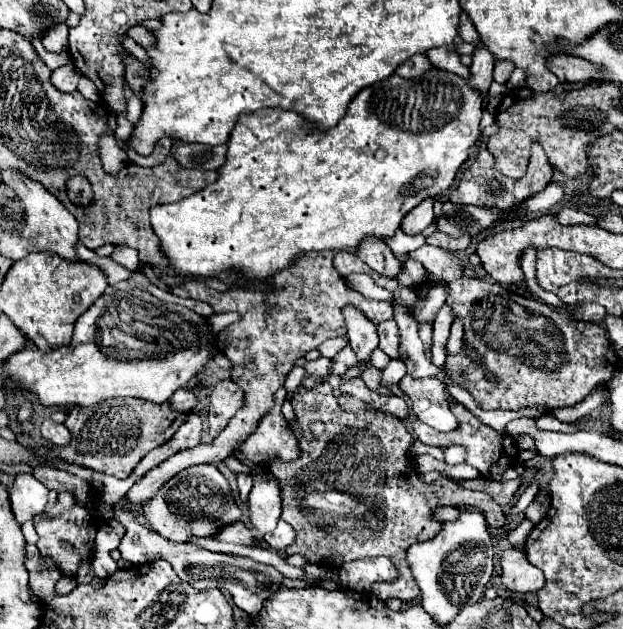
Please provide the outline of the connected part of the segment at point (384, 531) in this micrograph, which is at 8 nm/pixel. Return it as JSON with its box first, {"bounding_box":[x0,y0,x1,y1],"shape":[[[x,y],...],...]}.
{"bounding_box":[266,381,502,601],"shape":[[[322,381],[312,389],[300,385],[292,397],[292,407],[296,419],[290,421],[288,427],[298,439],[300,457],[290,463],[282,459],[272,459],[266,465],[266,469],[272,475],[276,475],[280,483],[282,519],[296,531],[296,541],[286,549],[286,553],[298,553],[306,557],[308,563],[324,561],[330,565],[342,565],[346,561],[354,561],[360,557],[384,555],[392,559],[392,563],[400,569],[400,577],[392,583],[376,583],[374,593],[384,601],[392,597],[398,597],[402,601],[414,601],[416,597],[420,597],[420,591],[418,583],[414,583],[410,565],[406,563],[406,551],[410,549],[410,545],[422,543],[426,539],[432,539],[432,535],[438,535],[444,521],[438,521],[434,517],[436,509],[446,505],[476,505],[486,513],[488,519],[490,513],[492,517],[498,517],[498,513],[502,513],[502,507],[488,493],[464,489],[456,479],[448,475],[428,485],[420,481],[418,471],[414,469],[414,461],[410,459],[414,435],[398,419],[386,414],[369,411],[346,413],[338,405],[328,381]]]}

